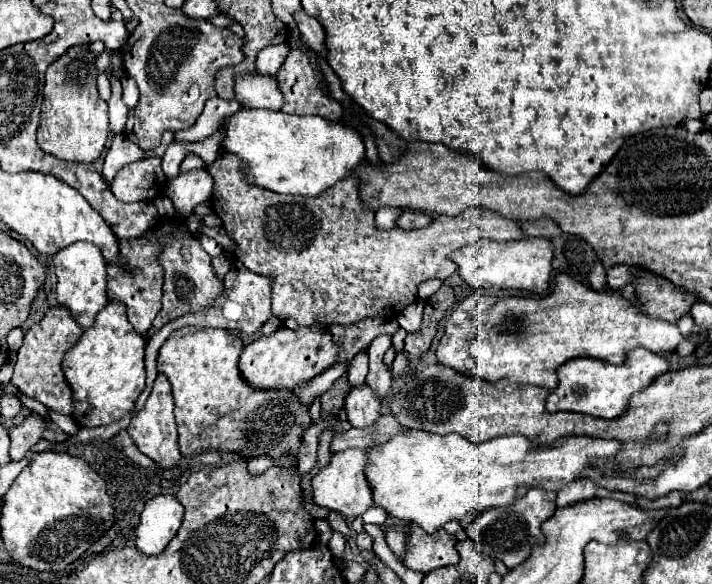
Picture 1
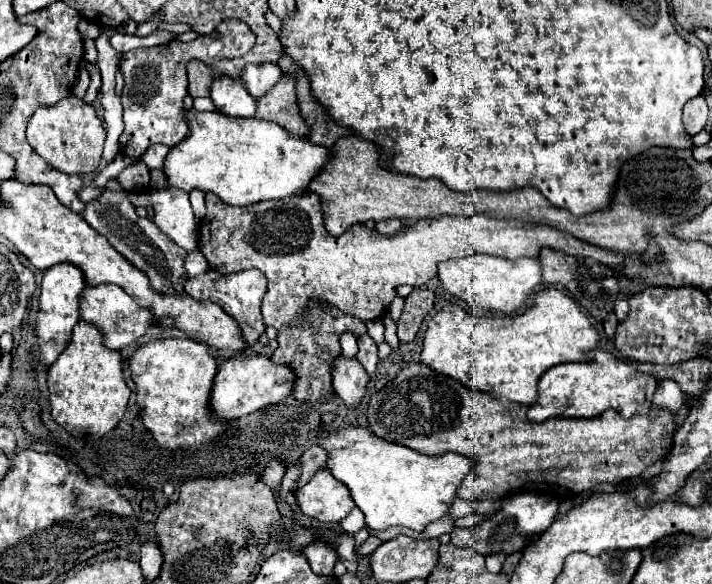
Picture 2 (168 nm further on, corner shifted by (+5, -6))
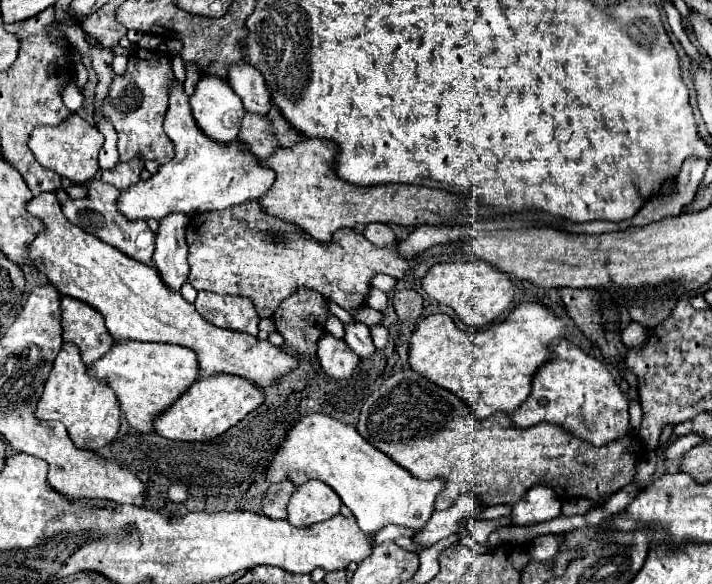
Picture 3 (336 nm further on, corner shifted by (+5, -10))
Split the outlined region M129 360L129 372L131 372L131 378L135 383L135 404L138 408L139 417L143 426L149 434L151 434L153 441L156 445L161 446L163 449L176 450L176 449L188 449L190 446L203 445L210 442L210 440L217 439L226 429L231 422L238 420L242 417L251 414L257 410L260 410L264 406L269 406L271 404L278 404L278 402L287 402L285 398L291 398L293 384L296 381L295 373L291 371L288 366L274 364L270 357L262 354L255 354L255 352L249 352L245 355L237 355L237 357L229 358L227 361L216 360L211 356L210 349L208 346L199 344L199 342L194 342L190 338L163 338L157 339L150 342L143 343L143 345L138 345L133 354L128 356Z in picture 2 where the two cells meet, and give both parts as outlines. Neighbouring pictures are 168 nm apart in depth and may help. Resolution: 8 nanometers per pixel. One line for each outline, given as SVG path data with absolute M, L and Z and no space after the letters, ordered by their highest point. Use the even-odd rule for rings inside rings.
M163 338L138 345L128 356L129 372L135 383L135 404L143 426L151 434L156 445L163 449L188 449L217 439L230 425L212 416L210 409L211 387L218 370L218 360L211 356L208 346L194 342L190 338Z
M249 352L218 363L214 385L211 387L210 409L212 416L222 422L233 422L260 410L264 406L287 402L291 398L295 373L288 366L274 364L270 357Z

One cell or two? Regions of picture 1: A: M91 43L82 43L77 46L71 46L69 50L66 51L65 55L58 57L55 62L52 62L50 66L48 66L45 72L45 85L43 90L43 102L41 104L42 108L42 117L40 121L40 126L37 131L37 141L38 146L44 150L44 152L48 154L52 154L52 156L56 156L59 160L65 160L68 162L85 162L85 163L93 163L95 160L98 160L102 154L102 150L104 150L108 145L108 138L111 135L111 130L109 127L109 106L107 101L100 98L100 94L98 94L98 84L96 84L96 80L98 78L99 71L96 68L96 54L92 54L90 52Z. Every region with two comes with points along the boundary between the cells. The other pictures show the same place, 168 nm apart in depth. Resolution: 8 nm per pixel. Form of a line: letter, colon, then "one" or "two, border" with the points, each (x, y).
A: one

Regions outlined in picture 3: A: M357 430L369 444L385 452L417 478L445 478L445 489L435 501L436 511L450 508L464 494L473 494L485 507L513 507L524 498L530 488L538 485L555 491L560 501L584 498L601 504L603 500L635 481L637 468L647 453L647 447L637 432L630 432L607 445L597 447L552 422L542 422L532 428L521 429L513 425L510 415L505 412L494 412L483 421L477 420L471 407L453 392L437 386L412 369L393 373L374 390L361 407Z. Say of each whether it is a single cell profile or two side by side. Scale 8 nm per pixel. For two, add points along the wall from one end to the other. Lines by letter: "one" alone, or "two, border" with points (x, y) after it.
A: one

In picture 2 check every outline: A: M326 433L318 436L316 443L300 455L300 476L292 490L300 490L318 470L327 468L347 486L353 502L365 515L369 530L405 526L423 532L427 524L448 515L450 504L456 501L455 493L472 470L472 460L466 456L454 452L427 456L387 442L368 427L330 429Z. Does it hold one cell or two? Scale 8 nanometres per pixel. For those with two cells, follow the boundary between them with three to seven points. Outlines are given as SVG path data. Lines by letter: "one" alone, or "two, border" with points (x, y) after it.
A: two, border (315, 444), (319, 445), (326, 454), (325, 466)

